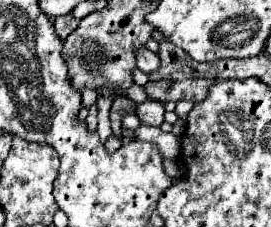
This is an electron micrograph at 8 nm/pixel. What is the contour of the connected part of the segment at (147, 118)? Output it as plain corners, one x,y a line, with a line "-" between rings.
146,101
146,103
140,103
140,105
136,107
136,115
140,117
142,123
160,127
162,121
164,121
164,105
158,103
158,101

